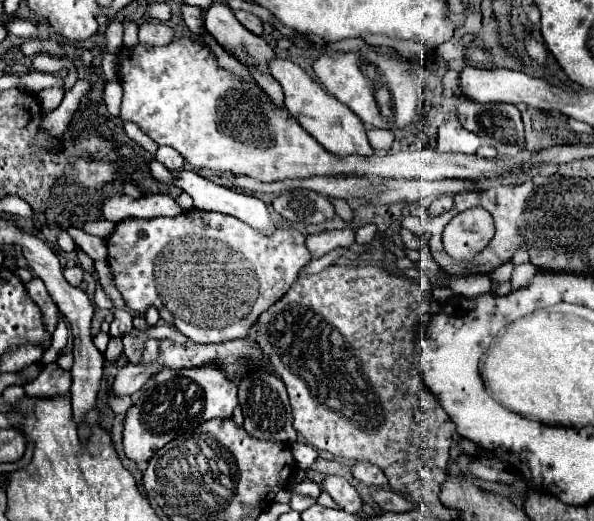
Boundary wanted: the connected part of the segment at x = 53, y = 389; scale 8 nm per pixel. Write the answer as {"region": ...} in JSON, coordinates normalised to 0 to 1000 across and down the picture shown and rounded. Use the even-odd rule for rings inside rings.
{"region":[[[81,697],[74,701],[71,716],[40,743],[40,750],[51,762],[91,762],[114,754],[118,739],[121,739],[118,716],[101,708],[98,697]]]}

